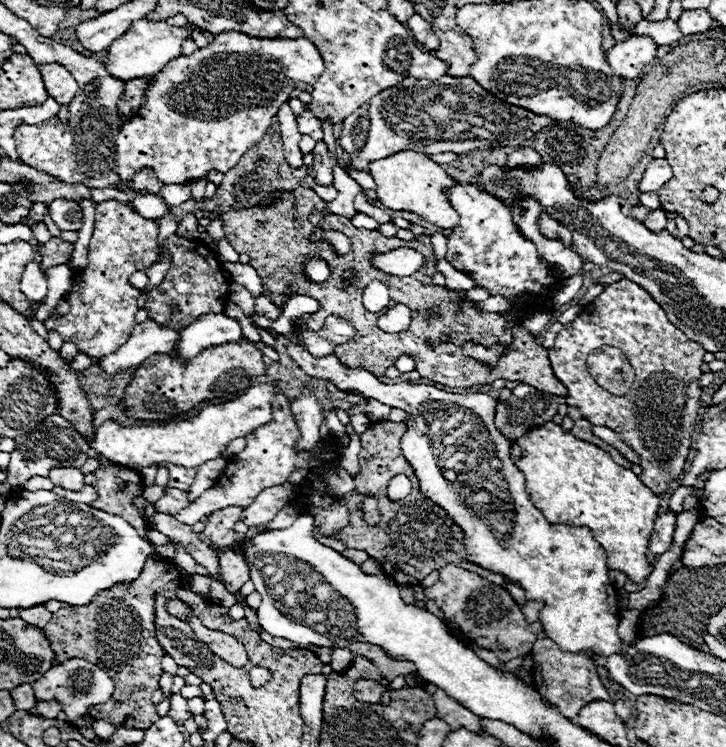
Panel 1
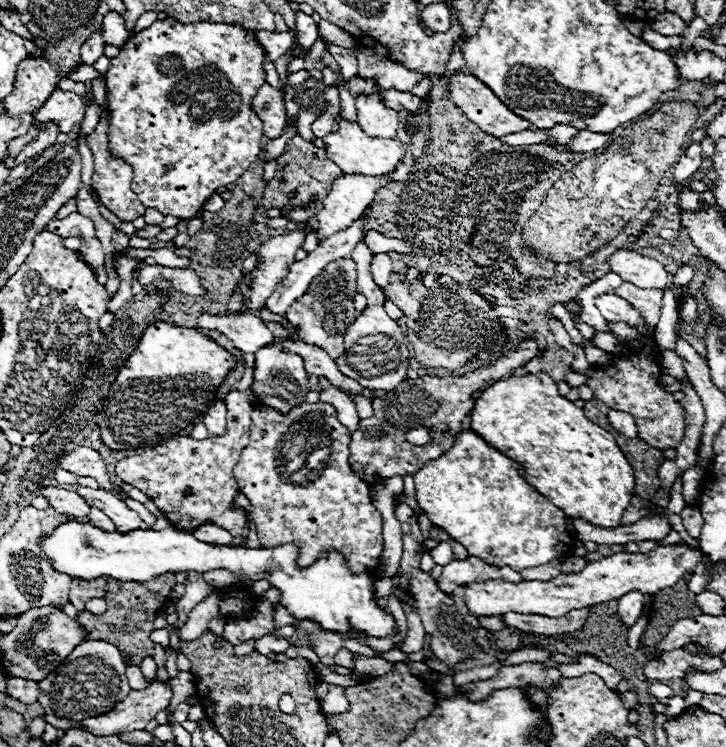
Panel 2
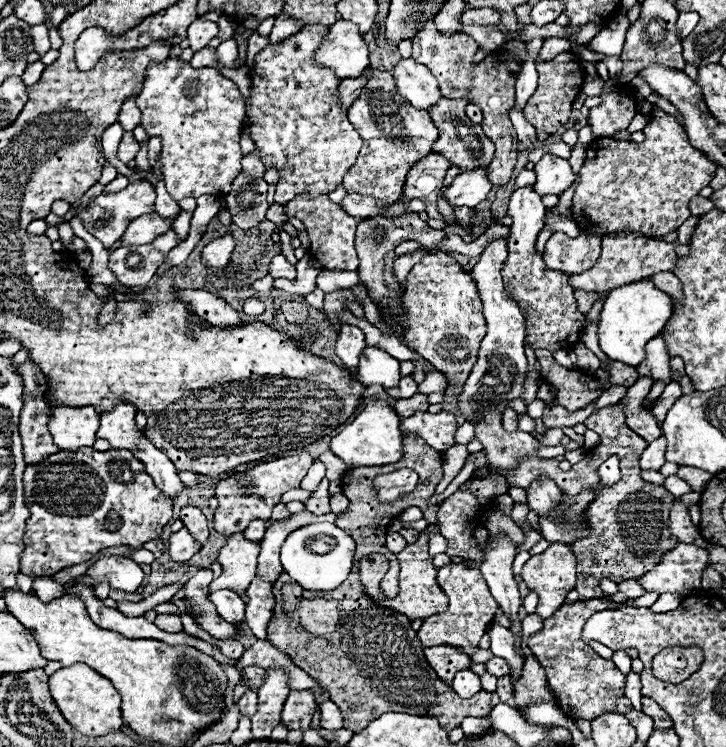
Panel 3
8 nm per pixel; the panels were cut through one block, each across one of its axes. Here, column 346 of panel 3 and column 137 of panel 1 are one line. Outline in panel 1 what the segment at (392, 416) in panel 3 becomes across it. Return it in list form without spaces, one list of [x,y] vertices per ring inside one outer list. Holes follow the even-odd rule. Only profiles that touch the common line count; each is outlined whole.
[[[262,382],[248,388],[236,400],[224,404],[210,404],[196,416],[180,422],[160,426],[120,426],[116,420],[106,420],[96,430],[94,450],[112,462],[124,466],[152,466],[152,464],[176,464],[184,468],[198,468],[208,460],[220,458],[234,438],[242,438],[273,419],[272,401],[280,390],[274,382]]]

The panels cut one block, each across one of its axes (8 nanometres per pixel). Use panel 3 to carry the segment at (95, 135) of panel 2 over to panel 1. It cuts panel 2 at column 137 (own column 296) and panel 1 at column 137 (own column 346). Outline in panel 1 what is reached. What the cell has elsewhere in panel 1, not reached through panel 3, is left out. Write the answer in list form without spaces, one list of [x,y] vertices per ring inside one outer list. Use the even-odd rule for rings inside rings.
[[[106,200],[100,202],[96,206],[96,214],[100,214],[100,222],[96,222],[94,226],[94,234],[90,238],[88,244],[88,266],[82,270],[76,270],[72,276],[72,286],[70,290],[64,294],[64,300],[72,306],[68,316],[54,316],[54,312],[44,320],[46,330],[56,330],[64,340],[74,338],[78,350],[82,350],[84,354],[92,356],[92,358],[102,358],[106,354],[112,354],[114,350],[118,350],[118,346],[122,346],[122,342],[126,342],[126,338],[130,338],[132,328],[136,326],[134,316],[138,312],[138,298],[140,298],[140,290],[130,286],[128,278],[130,274],[136,271],[146,270],[157,261],[160,254],[158,242],[156,242],[156,234],[158,234],[158,224],[154,220],[146,220],[140,214],[134,214],[132,206],[124,204],[124,202],[116,202],[116,200]]]

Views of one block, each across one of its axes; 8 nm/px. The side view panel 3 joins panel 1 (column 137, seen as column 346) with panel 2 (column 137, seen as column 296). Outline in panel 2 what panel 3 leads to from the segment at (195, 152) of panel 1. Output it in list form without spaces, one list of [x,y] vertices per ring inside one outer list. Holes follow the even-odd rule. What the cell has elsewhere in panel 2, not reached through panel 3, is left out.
[[[166,18],[166,20],[156,20],[150,28],[132,34],[130,40],[126,42],[126,46],[120,48],[120,54],[110,60],[110,70],[106,72],[106,108],[110,114],[110,126],[108,126],[108,146],[112,156],[126,160],[132,166],[134,178],[132,178],[132,190],[136,192],[138,200],[146,206],[146,208],[156,208],[158,212],[162,212],[164,216],[176,216],[176,218],[190,218],[194,216],[202,204],[220,188],[220,186],[228,186],[234,184],[244,170],[248,170],[252,166],[252,162],[258,160],[260,152],[262,152],[262,120],[256,118],[256,112],[252,110],[252,100],[254,94],[258,92],[258,88],[262,84],[266,84],[266,72],[262,68],[266,56],[260,48],[260,42],[256,42],[254,34],[250,34],[248,28],[236,26],[236,24],[226,24],[226,22],[194,22],[194,24],[180,24],[174,18]],[[210,60],[210,70],[202,70],[202,64]]]

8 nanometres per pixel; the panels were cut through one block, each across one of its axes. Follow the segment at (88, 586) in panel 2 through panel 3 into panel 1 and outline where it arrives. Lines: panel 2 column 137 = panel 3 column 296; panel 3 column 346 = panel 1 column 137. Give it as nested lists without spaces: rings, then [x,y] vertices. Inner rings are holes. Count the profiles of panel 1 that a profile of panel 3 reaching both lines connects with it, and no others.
[[[148,558],[140,576],[126,584],[102,590],[86,606],[64,606],[52,614],[52,620],[42,628],[50,646],[54,650],[54,660],[58,664],[70,658],[84,658],[98,668],[106,670],[114,680],[114,694],[106,704],[90,706],[88,714],[102,718],[114,726],[124,724],[128,716],[134,718],[134,728],[146,730],[160,716],[156,714],[152,692],[158,688],[158,678],[162,674],[162,656],[166,654],[156,640],[154,632],[154,594],[158,588],[178,588],[182,586],[180,570],[174,562],[162,558]]]

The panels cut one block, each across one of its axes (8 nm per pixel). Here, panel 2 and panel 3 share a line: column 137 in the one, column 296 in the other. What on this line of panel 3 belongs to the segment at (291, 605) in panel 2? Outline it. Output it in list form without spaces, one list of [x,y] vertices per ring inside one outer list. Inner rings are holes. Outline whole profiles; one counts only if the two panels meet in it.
[[[320,522],[320,524],[308,524],[304,528],[294,530],[280,550],[280,562],[286,570],[286,574],[290,574],[290,578],[294,582],[298,582],[302,588],[306,588],[306,590],[334,590],[348,578],[352,564],[354,564],[354,550],[356,550],[356,542],[346,530],[342,530],[330,522]],[[326,538],[330,538],[328,544],[332,544],[330,552],[314,554],[312,542],[326,540]]]

